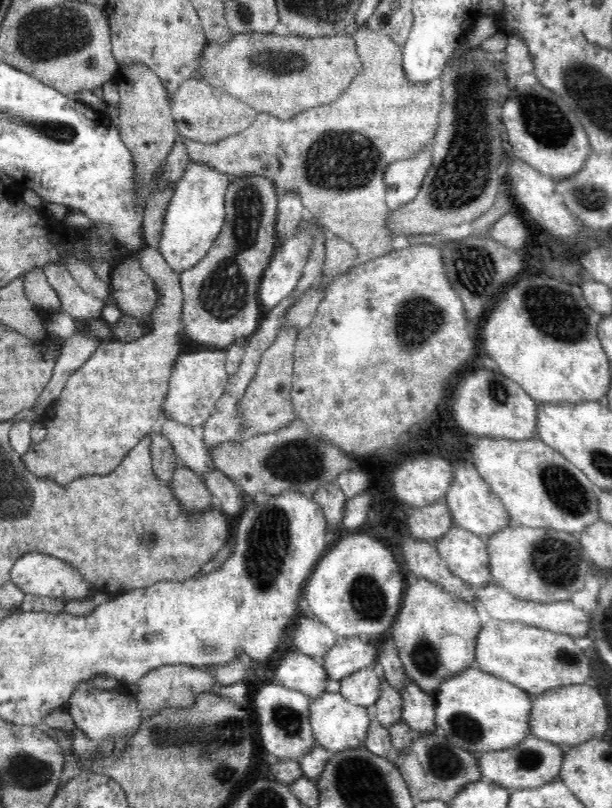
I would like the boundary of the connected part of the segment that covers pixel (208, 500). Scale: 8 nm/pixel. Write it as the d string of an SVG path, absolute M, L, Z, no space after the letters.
M180 459L176 460L171 491L185 512L202 512L214 505L212 493L208 490L204 479L187 466L183 466Z

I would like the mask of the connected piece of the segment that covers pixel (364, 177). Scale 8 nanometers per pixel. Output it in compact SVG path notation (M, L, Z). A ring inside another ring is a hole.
M364 24L353 37L364 69L334 103L300 112L292 120L258 113L250 128L213 144L204 144L186 136L182 137L182 141L191 162L205 164L234 177L263 176L273 182L278 199L290 190L297 190L304 212L307 215L310 212L318 225L352 244L358 252L356 264L362 264L393 251L384 172L392 162L416 156L436 134L442 80L438 78L430 83L412 83L408 80L404 73L403 49L383 32L369 30ZM348 132L362 134L366 138L346 138Z

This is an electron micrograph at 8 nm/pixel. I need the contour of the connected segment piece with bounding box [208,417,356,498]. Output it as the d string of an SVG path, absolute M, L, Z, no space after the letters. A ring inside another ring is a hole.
M298 417L276 432L259 434L249 439L240 440L240 442L218 444L216 448L208 448L208 451L210 451L215 468L229 476L244 494L252 496L260 494L260 492L266 492L268 496L278 496L286 490L295 490L308 498L313 498L316 488L326 486L328 482L334 482L342 472L356 466L354 458L346 451L334 444L328 437L320 435L320 432L310 431L310 427L302 423L302 419L298 419Z

